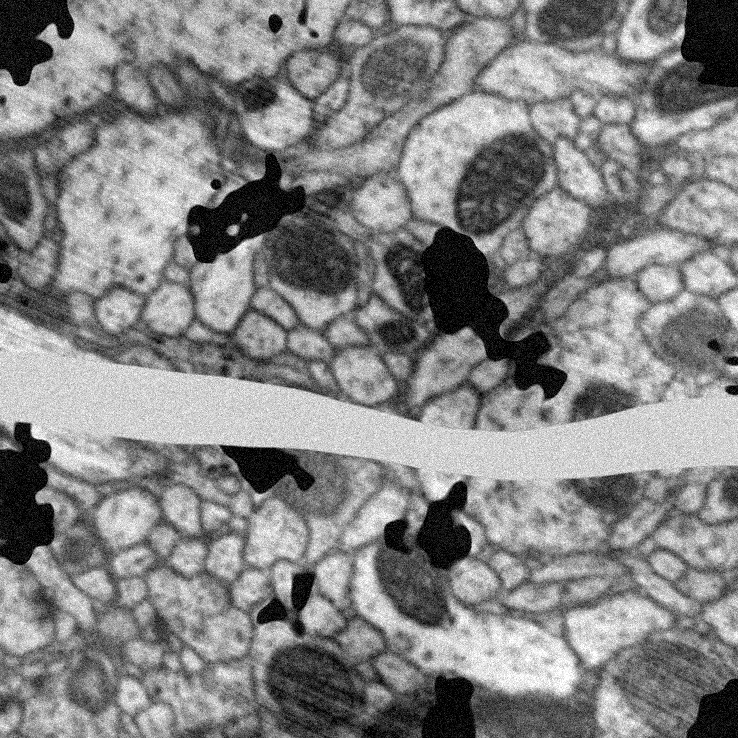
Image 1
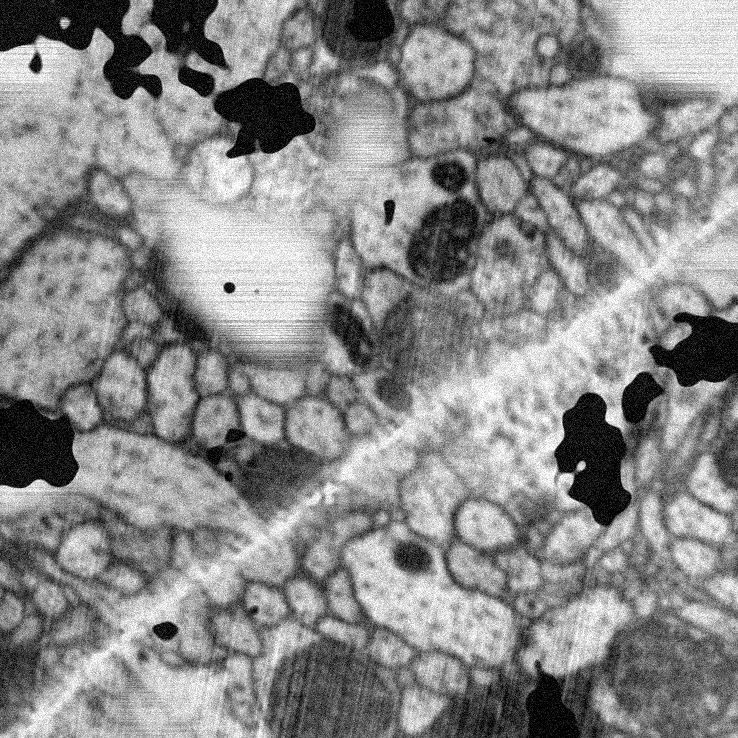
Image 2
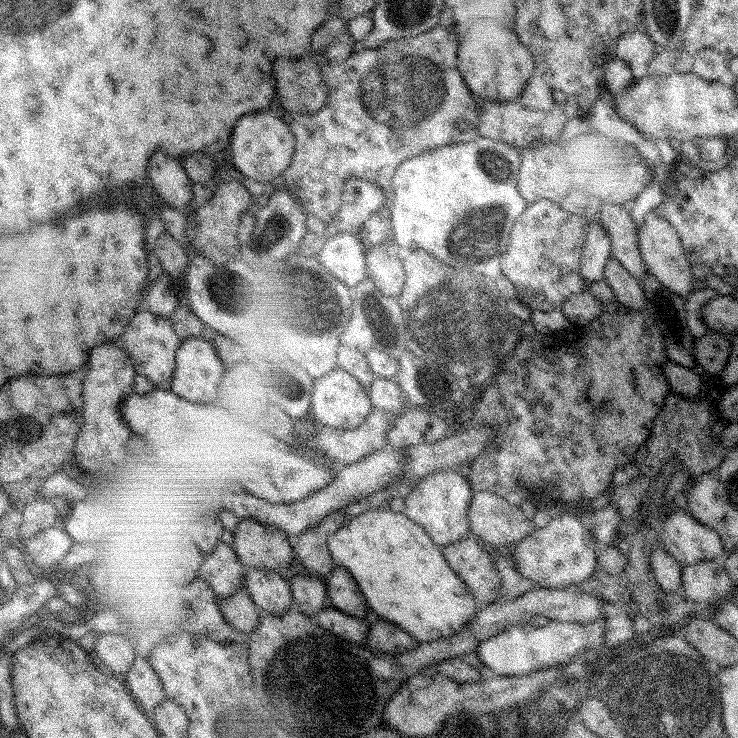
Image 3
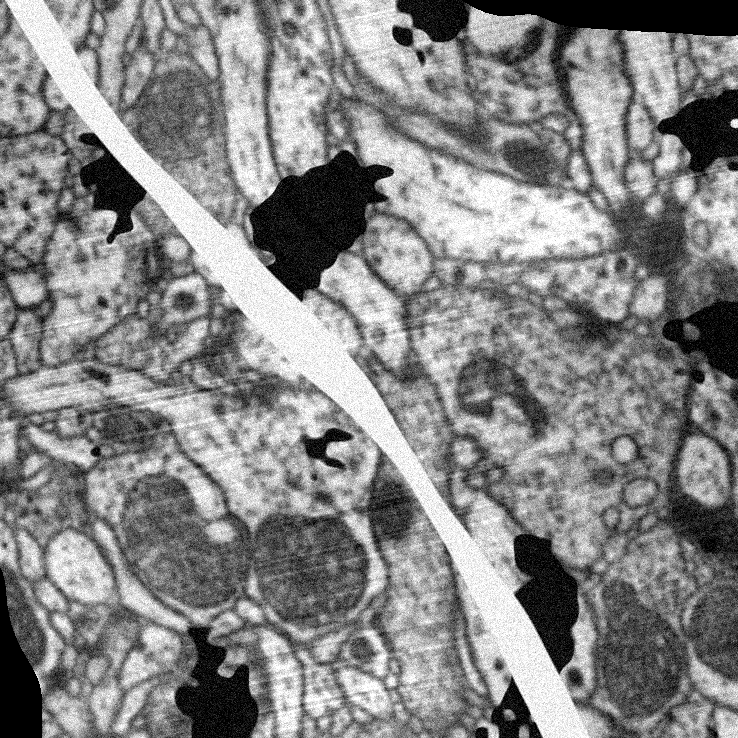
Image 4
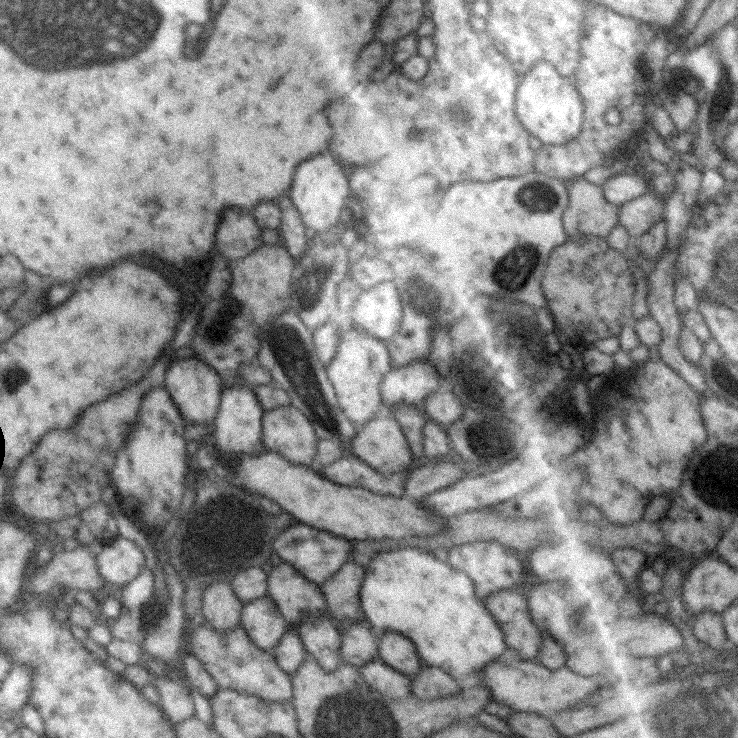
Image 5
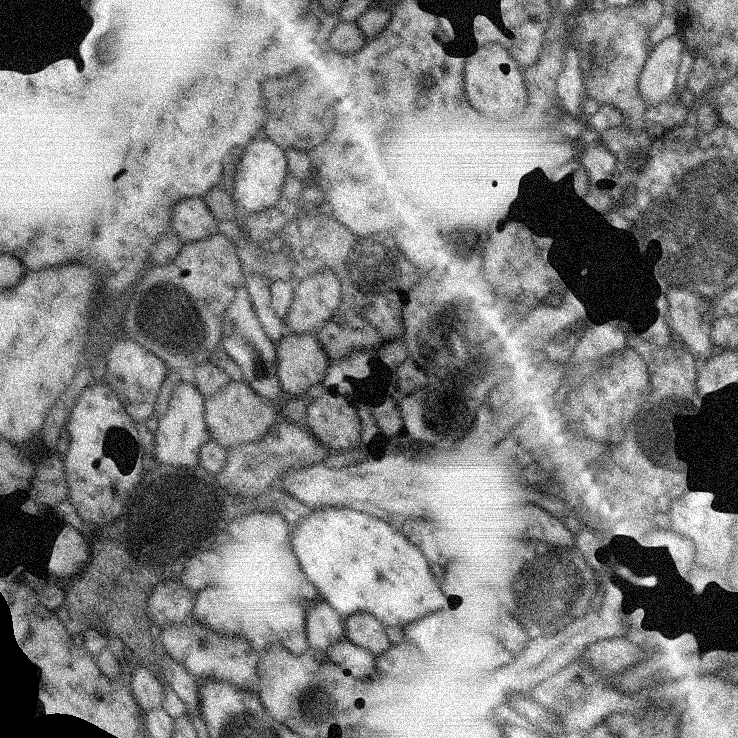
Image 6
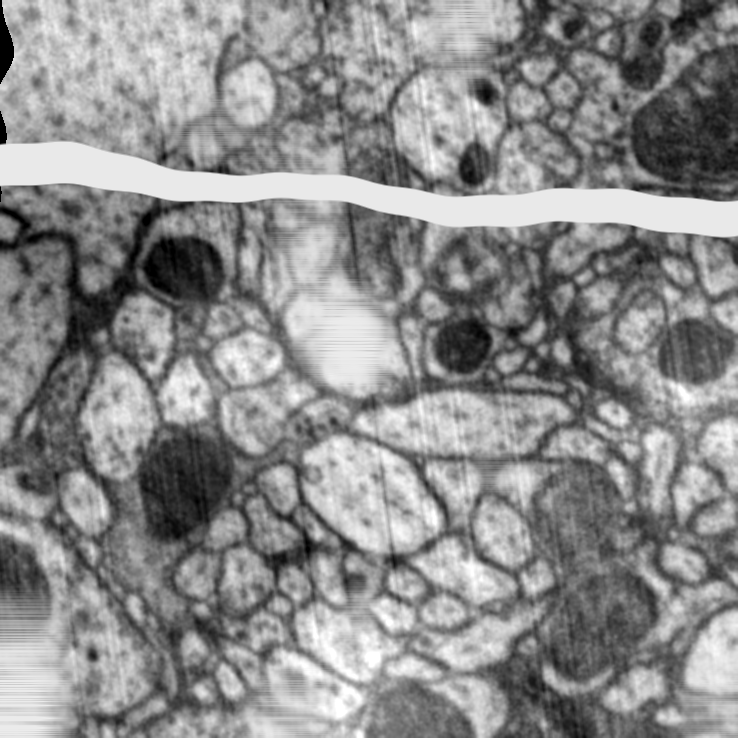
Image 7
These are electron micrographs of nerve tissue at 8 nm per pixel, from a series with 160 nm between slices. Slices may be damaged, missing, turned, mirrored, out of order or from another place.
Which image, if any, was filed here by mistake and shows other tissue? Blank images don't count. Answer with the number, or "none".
4

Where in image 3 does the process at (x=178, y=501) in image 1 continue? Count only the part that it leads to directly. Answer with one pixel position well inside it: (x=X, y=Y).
(x=207, y=530)

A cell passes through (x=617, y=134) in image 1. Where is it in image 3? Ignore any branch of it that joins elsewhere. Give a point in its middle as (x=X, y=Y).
(x=662, y=250)

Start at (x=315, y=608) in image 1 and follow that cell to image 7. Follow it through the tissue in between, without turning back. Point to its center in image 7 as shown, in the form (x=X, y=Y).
(x=399, y=618)

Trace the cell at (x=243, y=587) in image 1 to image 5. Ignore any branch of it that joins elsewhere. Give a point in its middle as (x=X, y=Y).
(x=321, y=636)

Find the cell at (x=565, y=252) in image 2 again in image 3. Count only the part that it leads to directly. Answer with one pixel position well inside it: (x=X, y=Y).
(x=628, y=291)

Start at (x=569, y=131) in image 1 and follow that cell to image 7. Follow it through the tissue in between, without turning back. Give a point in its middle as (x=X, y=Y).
(x=526, y=103)

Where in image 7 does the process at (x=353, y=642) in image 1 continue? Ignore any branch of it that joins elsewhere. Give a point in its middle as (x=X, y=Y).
(x=443, y=612)

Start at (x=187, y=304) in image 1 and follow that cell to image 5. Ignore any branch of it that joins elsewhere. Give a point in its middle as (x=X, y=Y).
(x=196, y=388)

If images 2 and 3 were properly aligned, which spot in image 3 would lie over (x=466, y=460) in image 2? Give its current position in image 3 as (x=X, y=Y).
(x=476, y=454)

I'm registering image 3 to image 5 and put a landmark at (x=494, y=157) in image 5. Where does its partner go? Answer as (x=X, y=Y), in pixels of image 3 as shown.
(x=443, y=132)

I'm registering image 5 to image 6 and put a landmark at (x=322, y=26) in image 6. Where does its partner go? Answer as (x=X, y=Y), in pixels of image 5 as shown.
(x=383, y=55)

